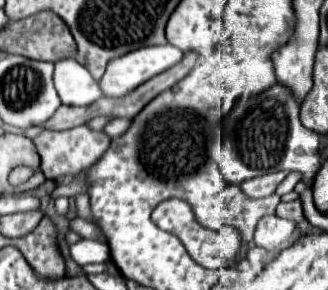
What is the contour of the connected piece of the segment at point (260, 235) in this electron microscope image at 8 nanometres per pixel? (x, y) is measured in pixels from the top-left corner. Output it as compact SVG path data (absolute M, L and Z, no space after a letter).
M276 214L264 216L254 232L254 244L262 246L266 250L278 250L280 244L286 244L286 240L294 234L296 224L290 220L284 220Z

